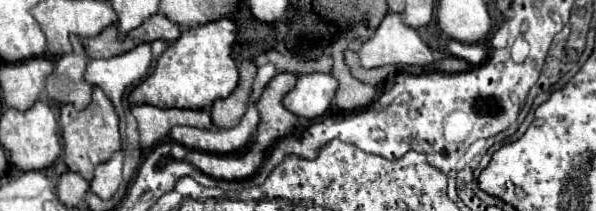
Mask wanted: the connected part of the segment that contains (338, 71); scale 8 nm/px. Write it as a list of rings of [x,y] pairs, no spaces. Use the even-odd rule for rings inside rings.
[[[339,40],[331,48],[331,54],[335,60],[331,74],[339,82],[339,88],[335,92],[335,104],[341,110],[359,110],[359,108],[365,108],[367,104],[371,104],[371,100],[375,96],[375,88],[365,82],[359,82],[357,78],[353,78],[349,74],[347,66],[343,62],[345,48],[347,48],[347,44],[339,44]]]

